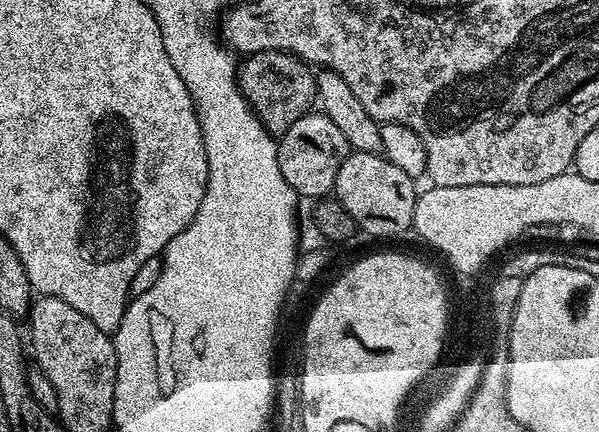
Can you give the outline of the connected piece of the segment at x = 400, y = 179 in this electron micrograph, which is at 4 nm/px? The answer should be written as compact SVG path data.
M350 151L343 166L339 166L333 192L335 199L347 210L362 233L365 231L369 236L401 236L412 229L415 218L419 188L413 184L416 184L414 177L403 174L403 170L399 170L399 166L395 166L395 162L388 160L381 152Z

